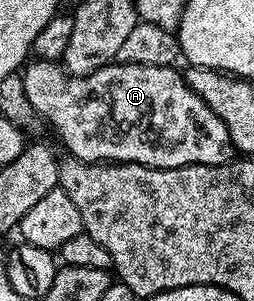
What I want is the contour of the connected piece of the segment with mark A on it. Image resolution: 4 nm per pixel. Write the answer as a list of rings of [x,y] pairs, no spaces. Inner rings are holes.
[[[32,59],[23,66],[22,87],[26,87],[26,99],[30,99],[30,107],[34,107],[37,115],[43,120],[45,117],[56,128],[57,135],[64,140],[64,145],[68,148],[67,152],[83,161],[98,161],[101,163],[129,161],[146,167],[154,167],[155,169],[177,169],[187,165],[227,165],[229,161],[233,160],[234,150],[230,139],[230,131],[226,131],[226,123],[222,123],[222,119],[218,119],[218,115],[214,115],[214,111],[210,111],[210,107],[206,107],[204,100],[188,86],[185,74],[183,72],[179,73],[178,70],[179,68],[170,65],[166,67],[150,67],[149,65],[139,65],[138,63],[130,65],[113,63],[85,77],[73,77],[64,68],[63,64],[55,61]]]

